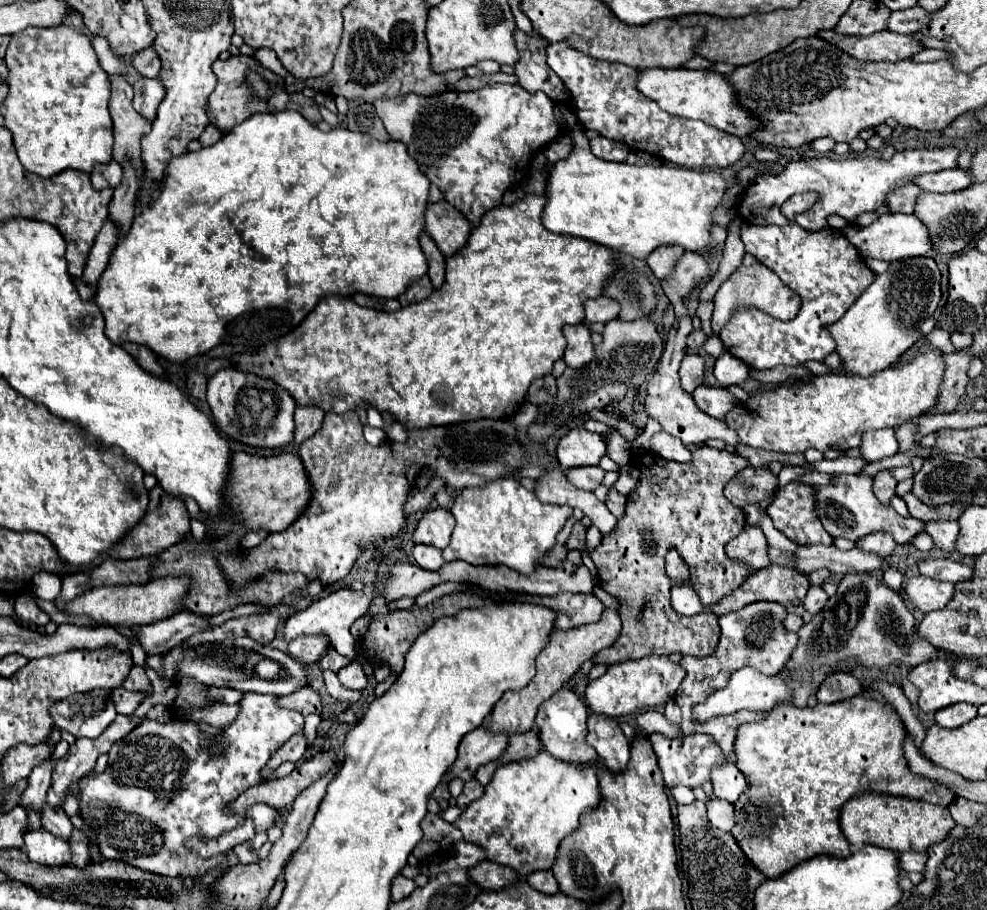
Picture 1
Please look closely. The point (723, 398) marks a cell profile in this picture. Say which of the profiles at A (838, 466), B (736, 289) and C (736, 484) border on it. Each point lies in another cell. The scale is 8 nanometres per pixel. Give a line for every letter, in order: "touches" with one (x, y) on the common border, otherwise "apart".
A: apart
B: apart
C: apart

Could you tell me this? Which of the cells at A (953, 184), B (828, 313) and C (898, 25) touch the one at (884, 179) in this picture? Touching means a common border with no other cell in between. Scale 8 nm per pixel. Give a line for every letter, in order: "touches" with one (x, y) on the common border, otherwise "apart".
A: touches (933, 171)
B: touches (795, 217)
C: apart

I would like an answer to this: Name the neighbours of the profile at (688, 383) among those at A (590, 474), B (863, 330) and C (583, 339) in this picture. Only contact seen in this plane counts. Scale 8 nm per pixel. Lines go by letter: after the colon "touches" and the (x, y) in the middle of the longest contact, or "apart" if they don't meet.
A: apart
B: apart
C: apart

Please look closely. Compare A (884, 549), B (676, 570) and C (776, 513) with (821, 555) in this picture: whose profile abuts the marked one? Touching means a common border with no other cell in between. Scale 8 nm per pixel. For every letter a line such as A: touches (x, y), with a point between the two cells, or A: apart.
A: touches (870, 552)
B: apart
C: touches (817, 544)

